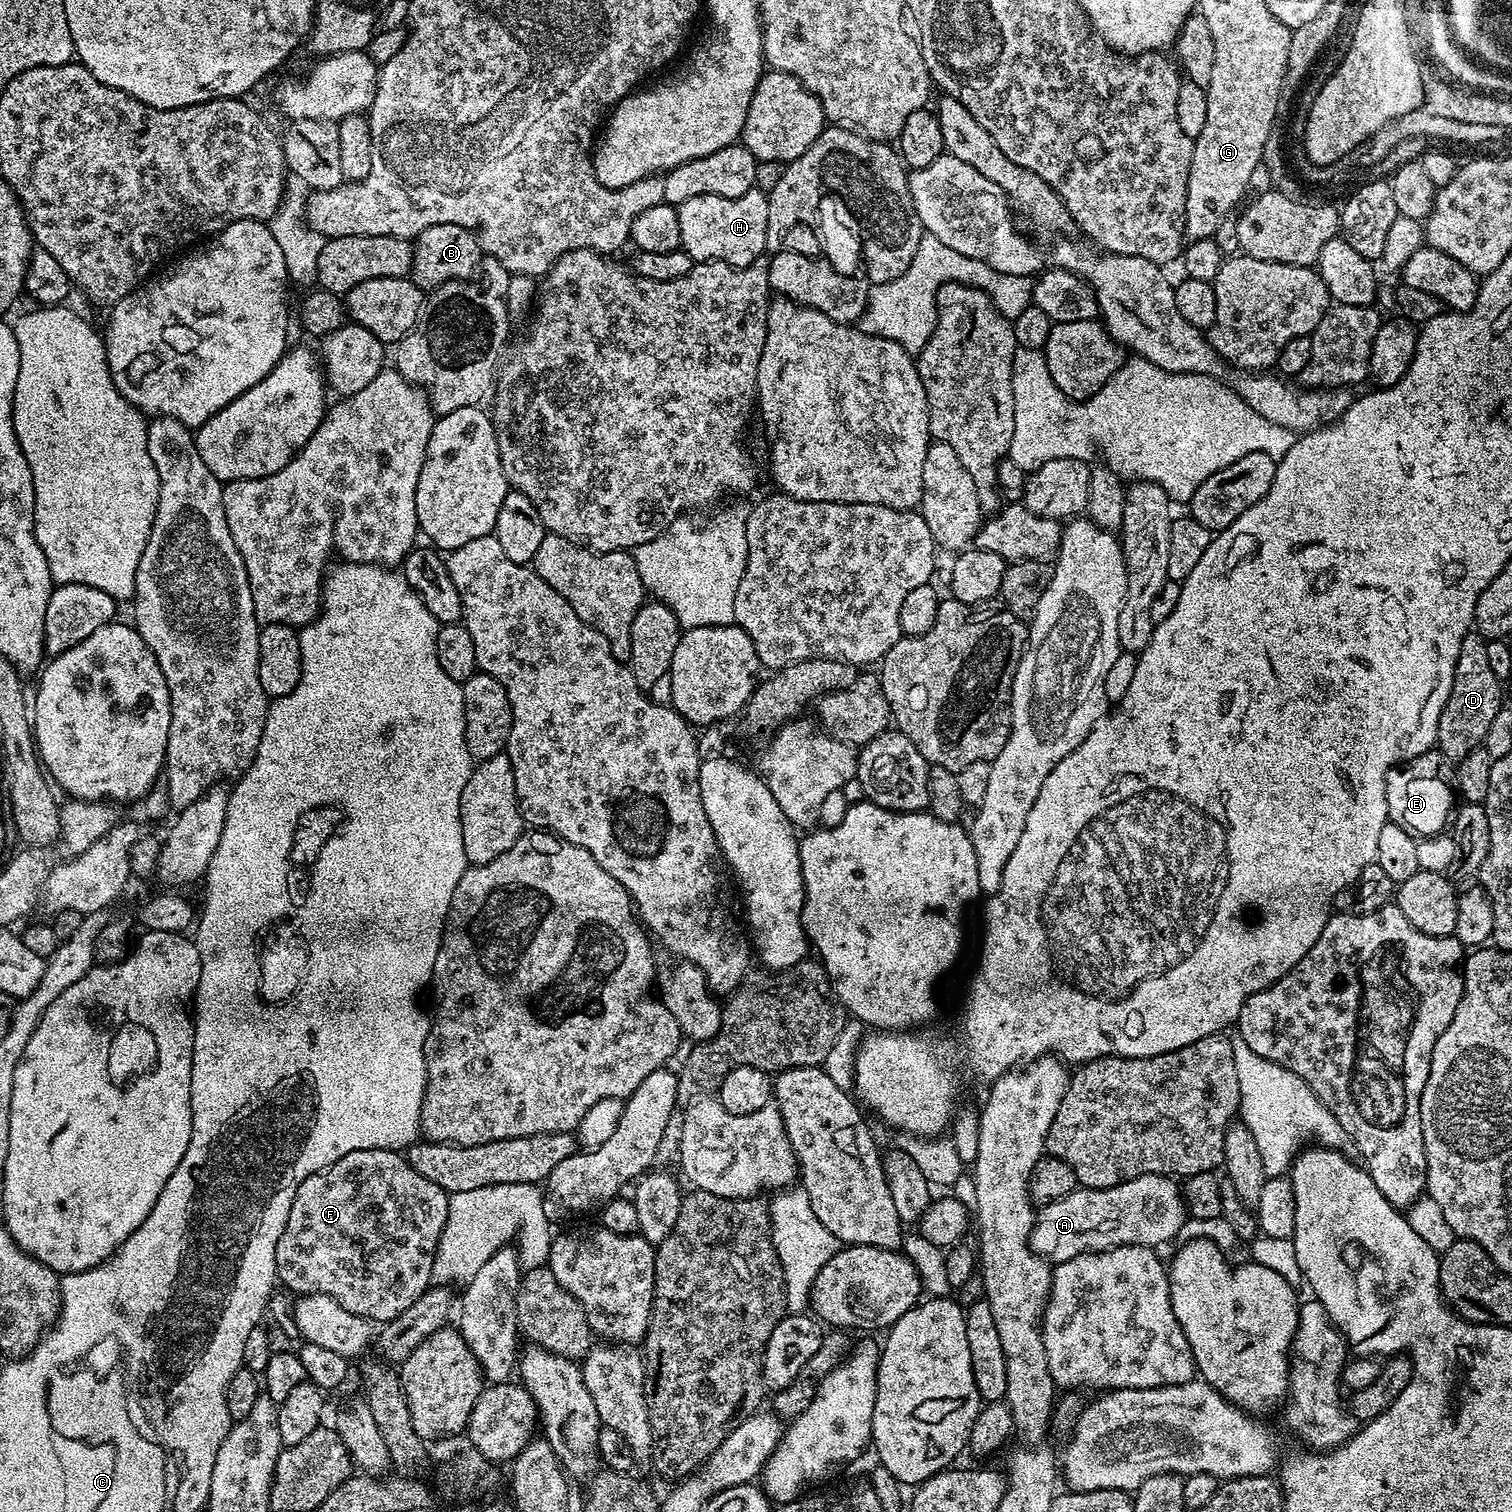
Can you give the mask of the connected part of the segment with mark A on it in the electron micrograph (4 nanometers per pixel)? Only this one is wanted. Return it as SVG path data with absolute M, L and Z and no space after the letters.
M1139 1176L1109 1188L1081 1188L1043 1205L1032 1222L1032 1251L1049 1261L1061 1264L1083 1252L1102 1252L1105 1247L1117 1248L1123 1244L1157 1246L1172 1240L1186 1221L1186 1205L1181 1185L1172 1176Z

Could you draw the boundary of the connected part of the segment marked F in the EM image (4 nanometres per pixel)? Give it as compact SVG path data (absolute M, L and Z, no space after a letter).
M375 1148L374 1150L354 1150L350 1154L346 1154L342 1158L338 1158L338 1162L334 1162L328 1168L322 1168L319 1172L310 1174L304 1179L298 1186L298 1190L294 1194L294 1202L290 1206L290 1218L286 1218L286 1230L282 1230L282 1238L278 1238L278 1250L276 1251L276 1279L282 1285L285 1284L287 1291L292 1294L307 1294L310 1292L321 1292L326 1294L330 1298L334 1298L338 1302L338 1306L342 1306L350 1314L355 1316L363 1316L365 1320L369 1322L387 1322L393 1320L398 1314L402 1314L402 1310L406 1310L410 1306L414 1306L414 1302L418 1302L418 1298L423 1292L427 1292L430 1285L433 1283L432 1278L432 1263L435 1260L436 1247L439 1244L440 1235L443 1232L443 1227L446 1226L447 1222L447 1208L448 1208L448 1197L449 1193L434 1184L428 1178L424 1178L422 1174L414 1170L414 1166L408 1164L407 1159L400 1152L392 1152L388 1148Z

